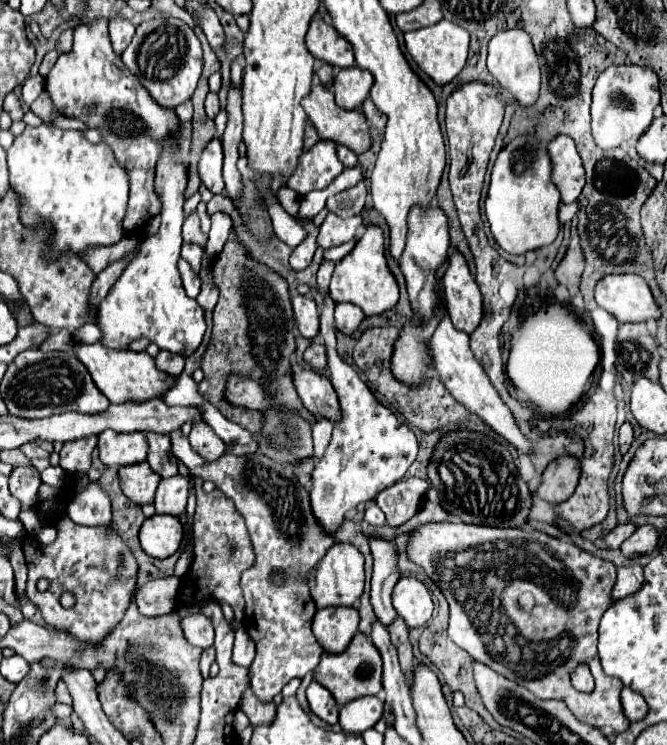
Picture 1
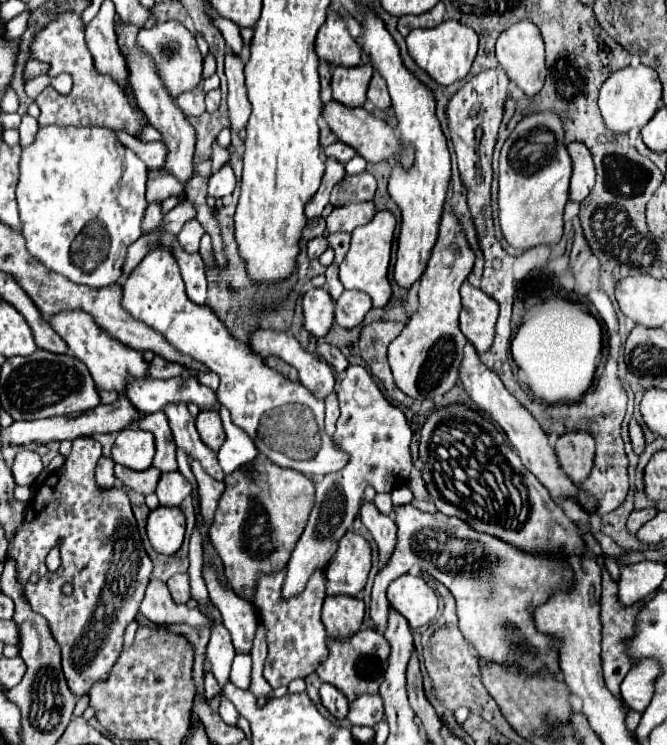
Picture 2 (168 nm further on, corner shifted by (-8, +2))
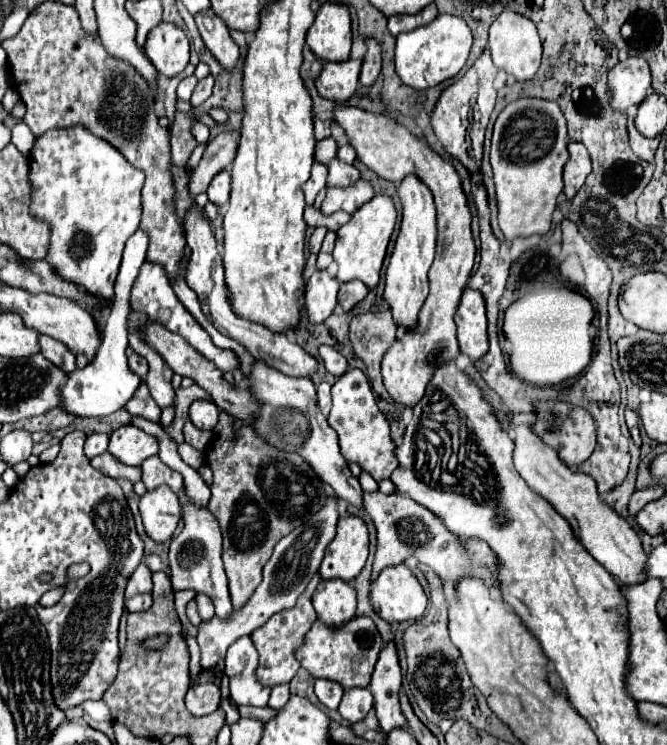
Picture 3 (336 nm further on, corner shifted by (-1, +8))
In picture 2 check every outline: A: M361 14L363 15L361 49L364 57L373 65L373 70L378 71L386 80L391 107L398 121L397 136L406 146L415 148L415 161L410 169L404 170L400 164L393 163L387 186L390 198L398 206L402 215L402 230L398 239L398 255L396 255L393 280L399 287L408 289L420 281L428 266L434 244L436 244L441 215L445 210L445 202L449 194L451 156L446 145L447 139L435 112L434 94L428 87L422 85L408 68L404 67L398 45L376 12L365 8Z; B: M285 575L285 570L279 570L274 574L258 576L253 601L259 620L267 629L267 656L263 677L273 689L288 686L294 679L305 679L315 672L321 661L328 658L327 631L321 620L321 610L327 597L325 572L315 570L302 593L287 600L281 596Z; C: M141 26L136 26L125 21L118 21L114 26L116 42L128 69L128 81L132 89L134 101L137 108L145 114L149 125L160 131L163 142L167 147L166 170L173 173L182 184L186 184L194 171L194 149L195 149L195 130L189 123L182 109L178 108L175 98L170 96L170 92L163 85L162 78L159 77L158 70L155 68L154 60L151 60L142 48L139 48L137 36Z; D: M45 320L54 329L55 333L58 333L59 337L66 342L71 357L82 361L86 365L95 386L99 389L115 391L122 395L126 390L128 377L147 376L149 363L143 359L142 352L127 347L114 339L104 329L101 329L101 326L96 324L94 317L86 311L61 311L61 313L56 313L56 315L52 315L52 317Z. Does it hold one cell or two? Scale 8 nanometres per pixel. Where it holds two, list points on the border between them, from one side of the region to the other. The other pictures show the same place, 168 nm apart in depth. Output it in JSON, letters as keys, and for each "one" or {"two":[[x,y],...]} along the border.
{"A":"one","B":"one","C":"one","D":"one"}

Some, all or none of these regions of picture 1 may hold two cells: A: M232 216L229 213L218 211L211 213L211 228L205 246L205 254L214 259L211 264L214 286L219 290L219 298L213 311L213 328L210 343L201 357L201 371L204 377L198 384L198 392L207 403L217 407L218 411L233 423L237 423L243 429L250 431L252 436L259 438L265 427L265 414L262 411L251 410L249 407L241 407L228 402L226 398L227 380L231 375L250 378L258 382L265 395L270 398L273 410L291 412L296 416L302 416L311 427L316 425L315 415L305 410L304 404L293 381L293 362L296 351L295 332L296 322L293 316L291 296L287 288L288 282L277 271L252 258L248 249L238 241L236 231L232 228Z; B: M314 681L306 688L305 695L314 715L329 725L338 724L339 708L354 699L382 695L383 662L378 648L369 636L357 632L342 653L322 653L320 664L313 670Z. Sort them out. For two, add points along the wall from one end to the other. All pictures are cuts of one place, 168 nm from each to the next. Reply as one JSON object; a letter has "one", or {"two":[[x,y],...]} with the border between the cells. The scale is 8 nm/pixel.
{"A":{"two":[[232,228],[228,232],[225,243],[214,258]]},"B":{"two":[[314,680],[319,682],[332,695],[339,707]]}}

